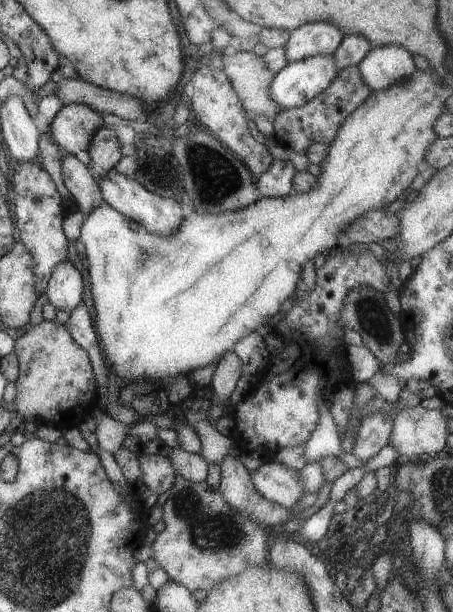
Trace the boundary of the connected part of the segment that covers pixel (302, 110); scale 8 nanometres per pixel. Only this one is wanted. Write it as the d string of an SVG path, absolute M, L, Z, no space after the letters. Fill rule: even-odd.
M357 65L348 66L337 71L335 78L311 100L300 107L281 109L275 116L272 126L274 140L283 148L290 148L297 153L303 152L311 143L327 145L333 140L340 124L371 93L370 88L362 81Z

